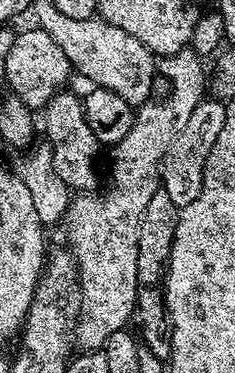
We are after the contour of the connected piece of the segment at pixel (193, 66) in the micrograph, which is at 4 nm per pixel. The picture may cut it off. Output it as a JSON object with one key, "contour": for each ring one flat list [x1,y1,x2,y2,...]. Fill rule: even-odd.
{"contour":[[191,47,175,52,173,55,161,57,158,62,158,72,170,82,170,92,163,104,154,100,147,101,137,107,134,126,130,128,121,142,111,147,110,170,112,186,110,190,101,192,82,192,75,195,65,216,62,227,66,230,66,240,70,255,76,261,78,273,78,319,74,324,74,340,81,344,84,352,94,352,103,349,110,334,121,331,128,319,133,319,136,312,136,279,138,278,138,238,140,237,141,219,145,214,146,205,160,190,162,181,160,169,166,150,178,136,179,131,187,125,188,119,194,114,194,109,203,99,208,90,208,74,204,72,201,57]]}

